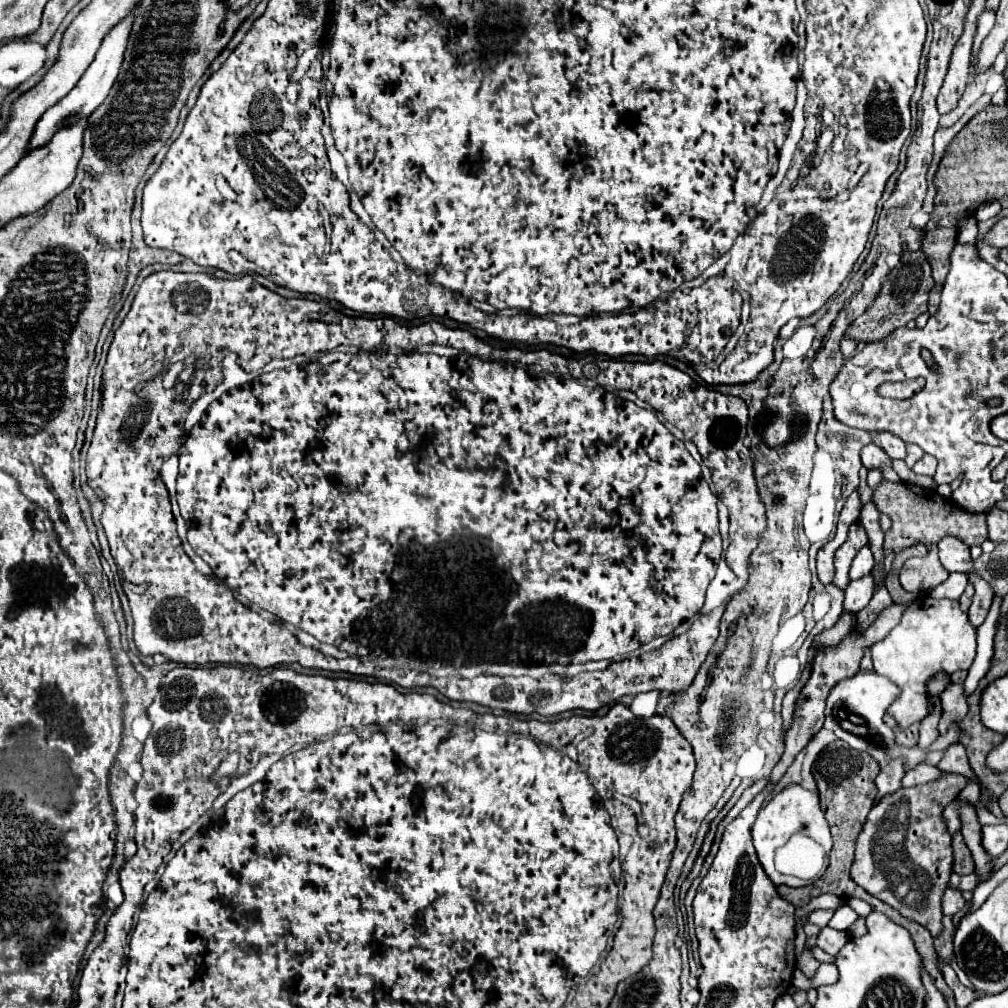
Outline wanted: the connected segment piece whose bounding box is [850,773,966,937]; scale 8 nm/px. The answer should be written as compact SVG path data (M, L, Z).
M942 773L936 781L898 789L890 793L890 797L882 797L882 801L870 809L856 839L856 857L850 867L850 875L860 887L898 909L904 917L924 925L932 937L942 931L940 897L952 873L952 837L942 821L942 811L954 797L958 797L964 785L964 775Z

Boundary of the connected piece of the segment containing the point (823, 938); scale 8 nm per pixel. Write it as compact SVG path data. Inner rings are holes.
M824 927L820 933L818 933L818 939L816 939L816 945L826 951L828 955L836 955L840 951L840 947L848 941L848 933L846 931L836 931L836 929L830 929L830 927Z

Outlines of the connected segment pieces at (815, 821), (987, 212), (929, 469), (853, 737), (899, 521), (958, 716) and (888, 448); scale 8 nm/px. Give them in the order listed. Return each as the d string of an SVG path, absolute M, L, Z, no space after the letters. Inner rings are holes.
M788 785L786 789L776 793L772 797L772 801L760 809L756 823L752 827L752 839L754 839L758 859L774 885L782 885L782 883L790 885L790 887L804 887L806 885L806 881L796 879L796 877L786 877L774 869L774 851L778 849L778 845L782 845L782 841L786 841L786 837L790 837L794 833L806 833L808 837L818 841L824 849L832 849L832 837L830 837L828 821L824 819L824 813L818 803L818 793L808 791L800 785Z
M988 201L978 207L973 217L978 222L986 221L995 217L1000 209L1002 209L1002 205L1000 205L1000 203L998 203L997 201Z
M924 455L924 457L912 467L912 471L914 471L916 475L928 475L928 477L932 477L934 471L936 471L936 459L930 457L930 455Z
M874 669L858 671L854 677L848 677L846 681L838 681L838 685L830 691L830 697L826 699L826 723L824 727L834 731L838 739L846 741L852 749L870 753L882 767L896 757L904 757L906 769L916 767L920 761L924 761L926 751L918 747L900 747L894 741L894 733L890 727L884 725L884 713L888 705L896 699L898 687L892 685L886 677L874 673Z
M882 481L880 487L874 491L874 503L878 511L884 511L892 519L892 527L884 535L884 549L904 549L914 543L922 543L926 547L936 545L942 537L954 535L960 541L964 541L968 547L982 545L988 539L986 529L986 515L978 513L966 513L952 501L942 499L934 489L922 489L912 483L890 483Z
M948 683L948 687L940 695L940 701L942 701L942 719L938 729L944 733L950 727L950 723L962 721L968 715L964 687L958 683Z
M874 433L874 441L878 441L878 445L886 451L888 457L892 459L904 459L906 455L906 447L904 447L904 441L900 437L892 437L892 433Z

